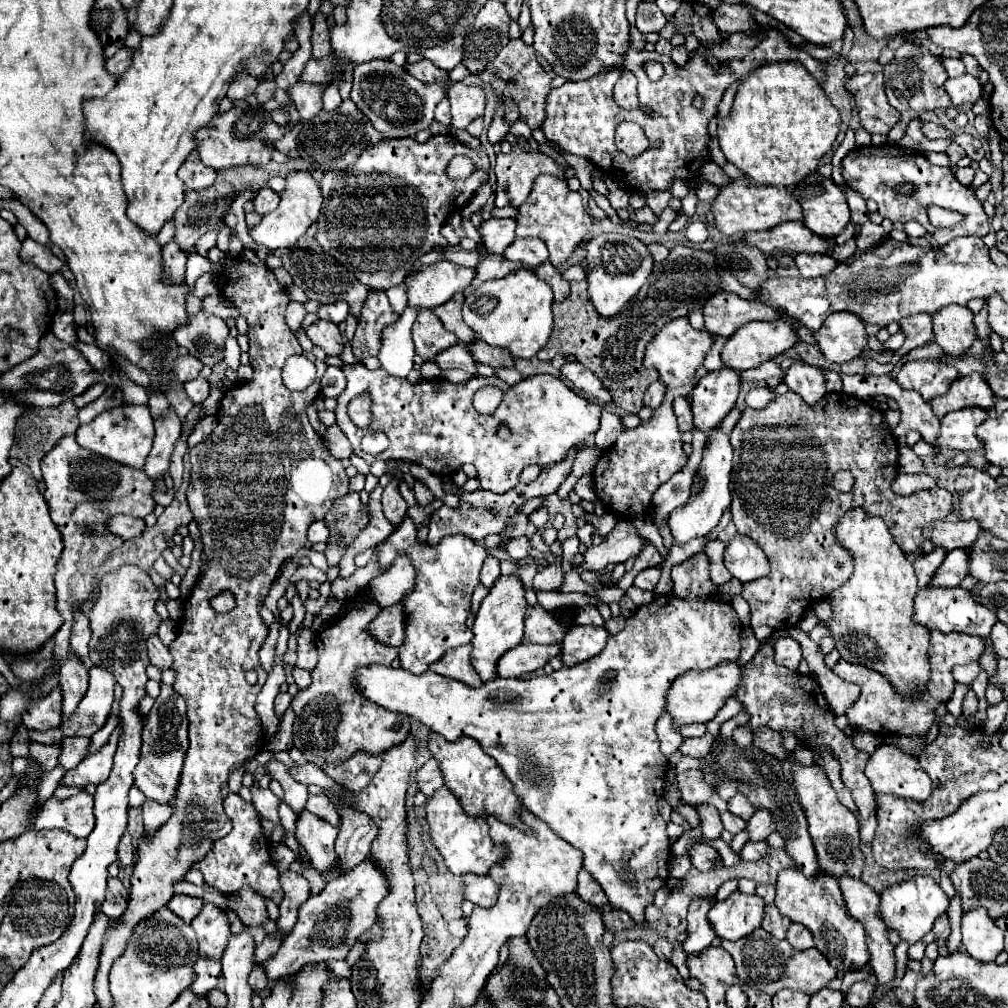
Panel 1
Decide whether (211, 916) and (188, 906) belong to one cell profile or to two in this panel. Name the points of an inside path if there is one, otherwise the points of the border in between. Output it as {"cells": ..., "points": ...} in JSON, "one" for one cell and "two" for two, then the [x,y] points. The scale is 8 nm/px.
{"cells":"two","points":[[190,924],[191,921],[193,921],[193,919],[197,917],[199,911],[201,911],[204,904]]}

